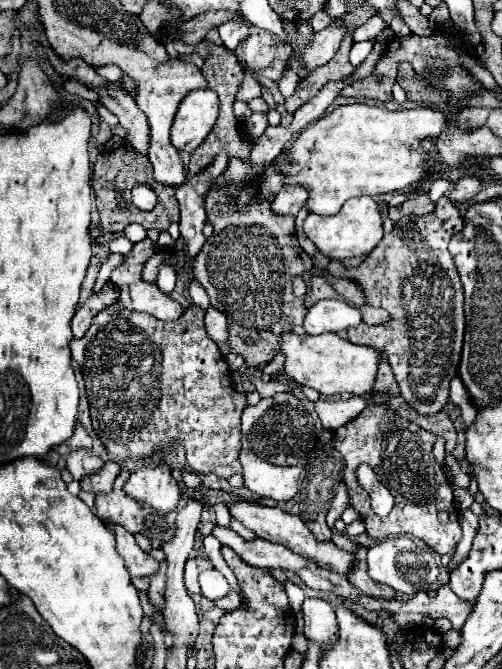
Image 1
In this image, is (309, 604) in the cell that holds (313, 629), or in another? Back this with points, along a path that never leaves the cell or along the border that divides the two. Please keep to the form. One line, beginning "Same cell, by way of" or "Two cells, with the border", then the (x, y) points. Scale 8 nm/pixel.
Same cell, by way of (315, 616)

